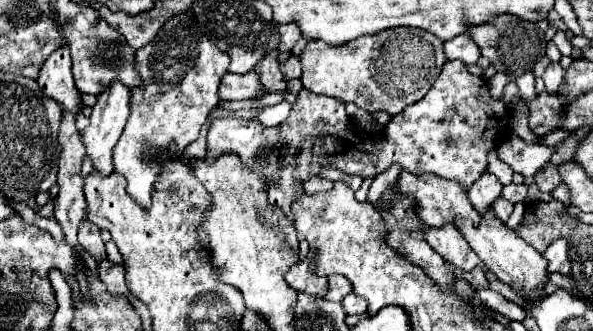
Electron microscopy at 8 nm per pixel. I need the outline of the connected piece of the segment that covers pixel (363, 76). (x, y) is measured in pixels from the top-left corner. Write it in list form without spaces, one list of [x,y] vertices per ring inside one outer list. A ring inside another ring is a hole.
[[[389,28],[373,36],[355,38],[343,46],[331,46],[323,40],[313,40],[305,46],[301,58],[301,82],[307,90],[341,102],[353,102],[367,112],[383,110],[391,116],[405,106],[421,100],[435,84],[443,64],[447,62],[443,42],[419,28]]]

